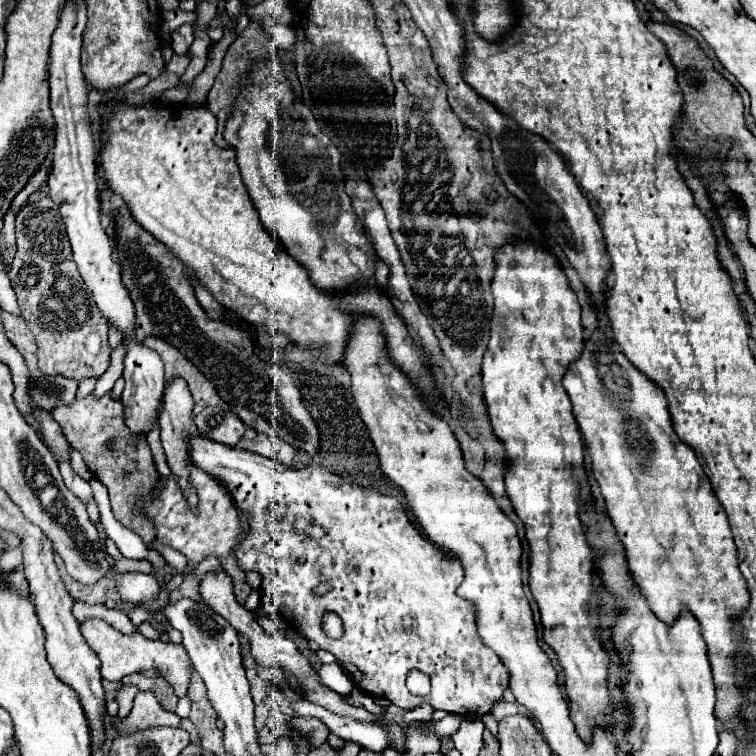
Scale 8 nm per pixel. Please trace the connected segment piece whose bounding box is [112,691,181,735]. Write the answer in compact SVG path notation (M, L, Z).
M141 691L134 698L129 717L122 721L116 716L112 718L112 722L119 734L133 735L135 731L145 731L145 727L151 727L151 725L179 727L181 719L175 713L169 713L169 711L161 709L161 705L157 703L157 699L151 691L147 691L147 693Z

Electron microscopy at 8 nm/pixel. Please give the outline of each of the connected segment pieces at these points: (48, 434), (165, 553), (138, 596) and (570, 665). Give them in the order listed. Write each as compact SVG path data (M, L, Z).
M41 411L37 417L43 425L43 441L51 449L51 453L57 457L69 457L69 441L65 439L59 423L55 423L51 413L47 411Z
M153 540L147 548L159 552L171 566L176 568L179 573L184 574L185 557L183 554L174 551L174 549L169 546L159 544L156 540Z
M123 573L115 581L117 581L117 589L119 589L123 601L141 603L141 601L157 599L159 583L157 583L157 579L153 575L145 575L145 573Z
M507 243L505 247L501 247L501 249L497 249L495 251L495 261L497 261L497 271L495 271L495 277L493 277L493 283L491 283L491 289L493 289L493 297L495 297L495 311L493 311L493 321L491 321L491 339L489 339L489 349L487 349L487 353L485 353L485 359L483 359L483 395L485 395L485 405L487 405L487 411L489 411L489 419L491 419L491 425L493 425L493 433L497 435L497 439L503 443L503 447L505 447L505 461L509 463L507 465L507 471L505 471L505 491L507 491L507 495L509 495L509 499L511 499L511 503L513 503L513 509L515 509L515 513L517 513L517 517L523 521L523 525L525 525L525 539L527 539L527 543L529 543L529 587L531 587L531 593L533 593L533 597L535 597L535 601L537 601L537 605L539 605L539 613L541 613L541 623L543 623L543 639L545 639L545 643L557 653L557 659L559 659L559 665L561 665L561 669L563 669L563 675L565 675L565 683L563 683L563 687L565 687L565 695L567 695L567 701L569 701L569 713L571 713L571 719L573 719L573 723L575 723L575 729L577 729L577 733L579 733L579 737L585 741L585 743L591 743L591 733L599 727L599 729L611 729L613 727L613 719L611 719L611 713L613 713L613 709L615 709L615 701L613 701L613 697L609 695L609 689L607 689L607 677L609 677L609 657L607 657L607 649L613 649L613 645L611 643L605 643L603 639L601 639L601 627L599 627L599 621L597 621L597 609L593 607L593 589L591 589L591 585L593 585L593 569L595 569L595 551L591 551L591 543L587 543L587 531L585 531L585 527L583 527L583 523L581 523L581 519L579 519L579 511L581 511L581 507L585 507L585 505L591 505L593 503L593 493L591 493L591 485L589 485L589 475L587 475L587 467L585 467L585 445L583 445L583 437L581 437L581 433L579 433L579 427L577 427L577 421L575 421L575 417L573 417L573 411L571 411L571 401L569 401L569 395L567 395L567 391L563 389L563 385L561 385L561 379L563 379L563 375L567 373L567 367L571 365L571 363L575 363L577 359L579 359L579 355L583 353L583 327L581 327L581 307L579 307L579 303L577 303L577 295L571 291L571 287L569 287L569 283L567 283L567 277L565 277L565 273L563 273L563 269L553 261L553 255L549 255L547 251L543 251L539 245L535 245L535 243Z

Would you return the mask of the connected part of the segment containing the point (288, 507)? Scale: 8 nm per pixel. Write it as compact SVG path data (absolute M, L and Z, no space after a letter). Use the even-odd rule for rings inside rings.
M191 435L191 457L201 471L217 479L235 501L235 507L249 517L249 533L235 549L239 569L257 571L263 577L265 595L281 607L285 619L321 649L331 651L357 683L359 691L389 699L401 709L415 709L419 703L429 703L433 709L471 719L481 719L503 699L503 691L509 687L509 671L499 655L479 639L475 607L457 595L457 587L463 581L459 559L427 541L395 497L353 487L325 467L309 465L305 469L291 469L277 459L225 447L199 435ZM311 525L321 525L325 535L311 539L305 533ZM319 583L327 583L331 589L325 595L315 595L313 587ZM329 611L343 621L343 635L339 639L331 639L321 631L323 615ZM411 669L429 675L431 693L427 697L409 693L405 679Z

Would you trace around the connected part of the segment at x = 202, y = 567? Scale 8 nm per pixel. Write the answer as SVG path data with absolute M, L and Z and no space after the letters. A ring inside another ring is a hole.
M209 556L205 558L193 573L194 579L199 583L207 572L222 570L221 564L216 557Z

